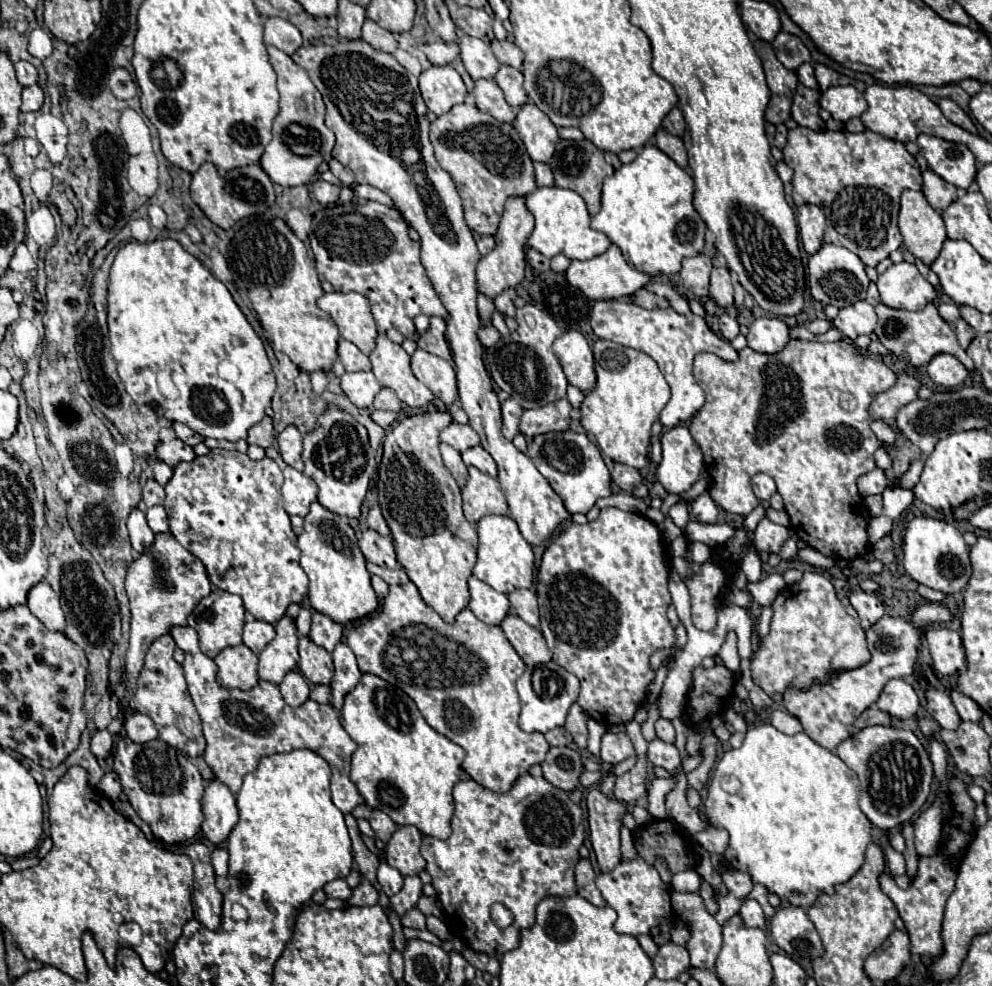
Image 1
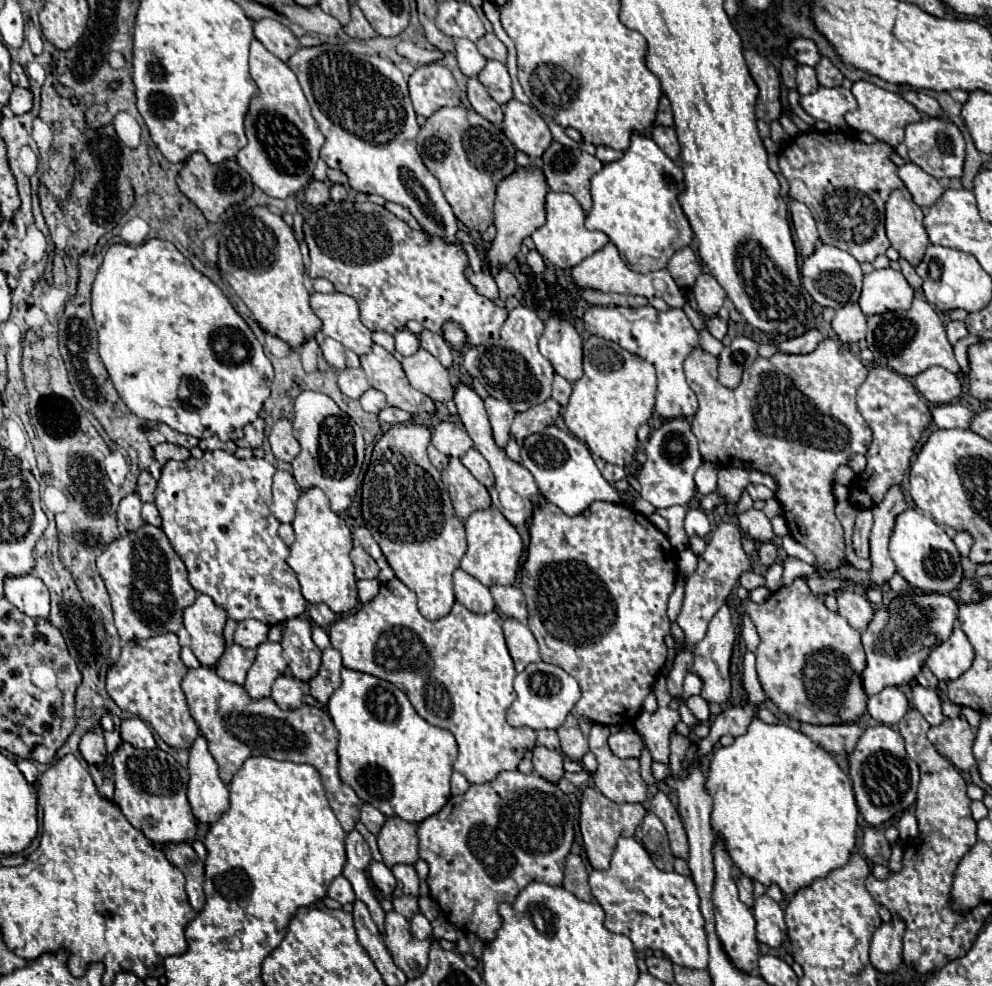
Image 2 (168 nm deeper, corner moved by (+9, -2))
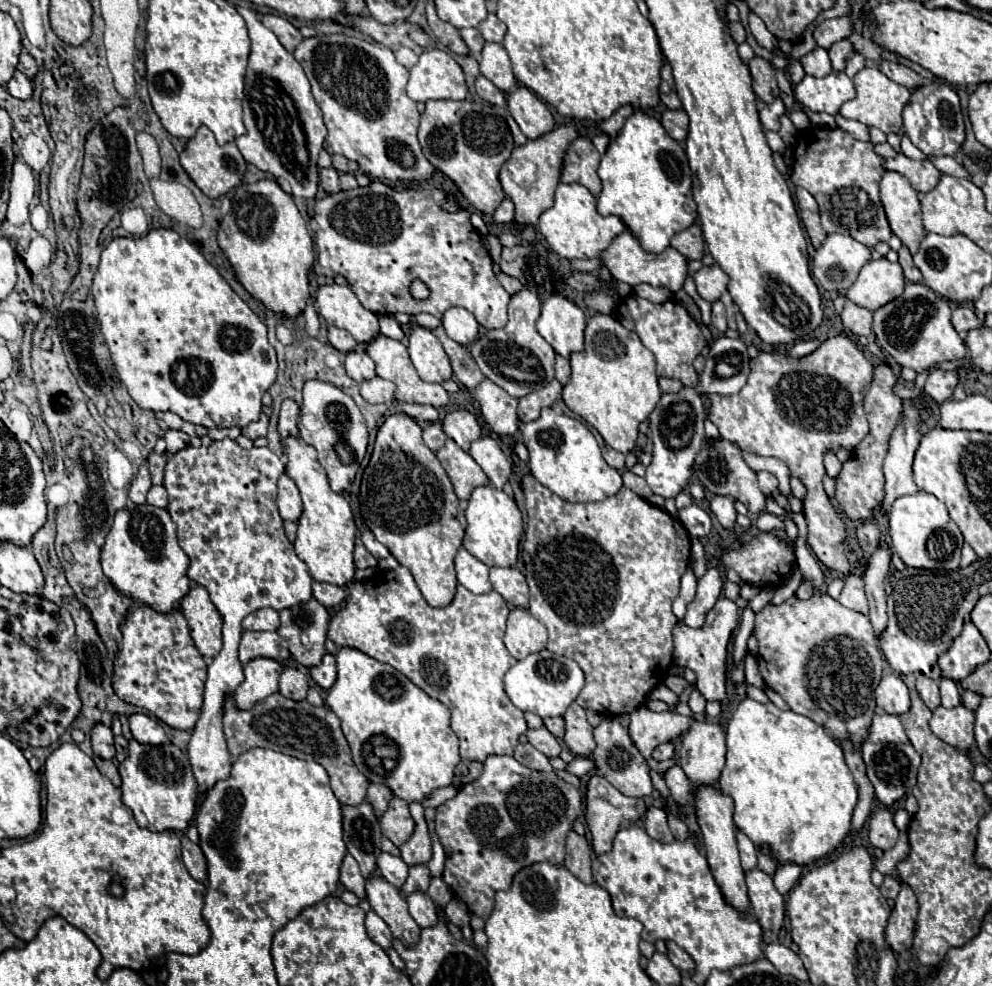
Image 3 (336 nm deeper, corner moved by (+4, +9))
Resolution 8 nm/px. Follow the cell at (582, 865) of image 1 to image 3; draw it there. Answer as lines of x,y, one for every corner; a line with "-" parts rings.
575,831
567,833
567,855
565,867
583,883
591,883
591,845
583,835

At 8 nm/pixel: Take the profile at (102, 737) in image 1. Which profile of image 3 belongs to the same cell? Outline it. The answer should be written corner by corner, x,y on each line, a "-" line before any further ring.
95,725
91,731
91,743
93,743
93,753
99,755
101,759
113,759
115,757
115,737
109,727
105,725

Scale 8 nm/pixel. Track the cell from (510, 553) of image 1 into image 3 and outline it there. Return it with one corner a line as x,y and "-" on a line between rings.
481,485
471,491
465,509
467,529
463,545
465,549
489,567
513,567
519,557
519,541
523,535
523,519
517,503
505,491
491,485

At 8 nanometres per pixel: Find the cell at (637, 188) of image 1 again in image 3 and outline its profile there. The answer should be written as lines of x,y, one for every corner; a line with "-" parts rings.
643,111
627,117
623,129
611,139
601,157
597,173
603,183
597,211
601,215
617,215
651,253
661,253
675,233
687,229
697,219
691,169
683,145
671,139
663,125

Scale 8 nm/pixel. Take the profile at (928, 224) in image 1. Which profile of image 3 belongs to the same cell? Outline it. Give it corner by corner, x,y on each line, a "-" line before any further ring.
885,171
881,177
879,197
893,233
903,241
903,245
911,251
911,255
917,253
919,243
925,237
917,191
909,185
905,175

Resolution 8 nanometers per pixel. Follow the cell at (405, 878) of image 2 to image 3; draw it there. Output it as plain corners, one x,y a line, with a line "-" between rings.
409,803
411,817
415,821
415,831
409,837
409,841
401,847
401,859
407,865
427,863
431,859
431,839
427,831
427,821
423,817
423,805
421,803

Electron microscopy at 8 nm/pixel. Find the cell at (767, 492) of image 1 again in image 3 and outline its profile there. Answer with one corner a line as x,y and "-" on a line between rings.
759,471
757,477
759,477
759,489
765,495
773,495
773,491
777,489
777,477
771,475
771,473
767,473
767,471

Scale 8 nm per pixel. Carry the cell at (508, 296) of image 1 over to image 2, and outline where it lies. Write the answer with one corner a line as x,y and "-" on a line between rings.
506,268
496,274
496,284
498,284
498,292
500,292
502,300
506,300
508,296
514,296
520,290
519,283
514,278
514,274
508,272

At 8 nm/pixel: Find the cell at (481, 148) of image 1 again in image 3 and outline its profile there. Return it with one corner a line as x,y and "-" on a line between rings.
427,101
419,125
419,143
423,155
455,181
471,207
493,213
501,205
505,193
499,183
499,169
515,145
499,107
475,101

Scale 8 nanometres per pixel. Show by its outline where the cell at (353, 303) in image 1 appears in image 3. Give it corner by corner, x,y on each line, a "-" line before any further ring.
323,285
317,291
317,311
329,325
347,329
357,343
369,343
379,335
377,315
365,309
351,287

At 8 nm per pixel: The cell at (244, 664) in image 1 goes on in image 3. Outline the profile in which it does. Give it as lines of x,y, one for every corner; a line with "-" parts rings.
243,631
239,645
239,661
245,665
257,657
273,657
273,659
289,659
287,643
275,631

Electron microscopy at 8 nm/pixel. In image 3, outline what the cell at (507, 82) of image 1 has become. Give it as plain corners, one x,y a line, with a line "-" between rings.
487,43
481,55
483,55
481,75
485,75
489,81
493,81
503,91
509,91
511,87
517,85
509,55
501,43

